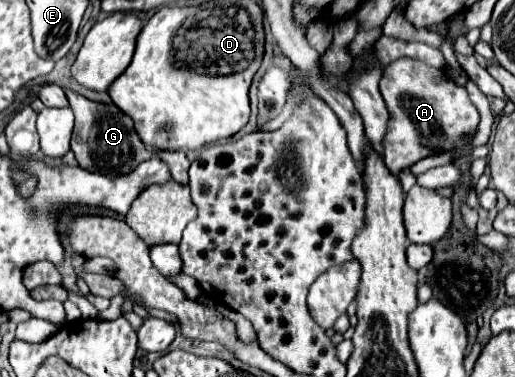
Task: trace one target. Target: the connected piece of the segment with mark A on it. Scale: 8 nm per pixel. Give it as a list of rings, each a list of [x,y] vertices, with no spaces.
[[[399,58],[385,68],[379,90],[391,114],[389,130],[383,142],[383,160],[391,174],[399,174],[401,170],[411,168],[415,162],[433,154],[455,150],[453,160],[457,160],[471,152],[471,138],[465,140],[461,148],[457,148],[457,142],[477,130],[479,112],[469,100],[465,86],[455,84],[443,68],[427,66],[415,58]]]

